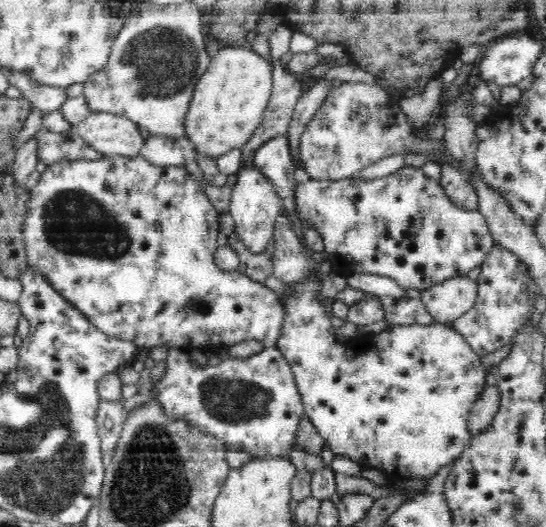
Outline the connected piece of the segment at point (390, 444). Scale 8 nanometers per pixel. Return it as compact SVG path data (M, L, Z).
M308 279L289 284L292 293L282 305L287 313L283 335L279 336L277 349L291 365L295 383L299 387L305 415L326 439L335 456L345 456L361 466L390 468L408 472L410 477L430 480L438 470L458 459L470 446L468 417L472 405L479 398L485 382L485 362L472 351L462 335L438 322L430 326L392 325L379 334L372 335L374 346L363 348L360 341L340 343L335 337L331 318L316 299L322 288L322 279Z

